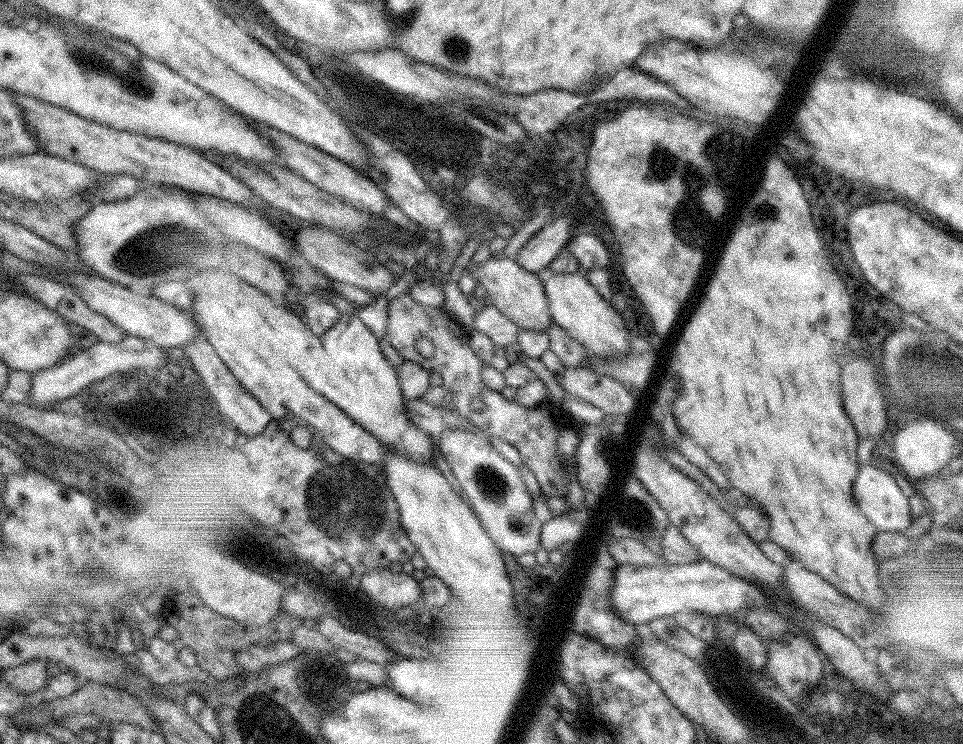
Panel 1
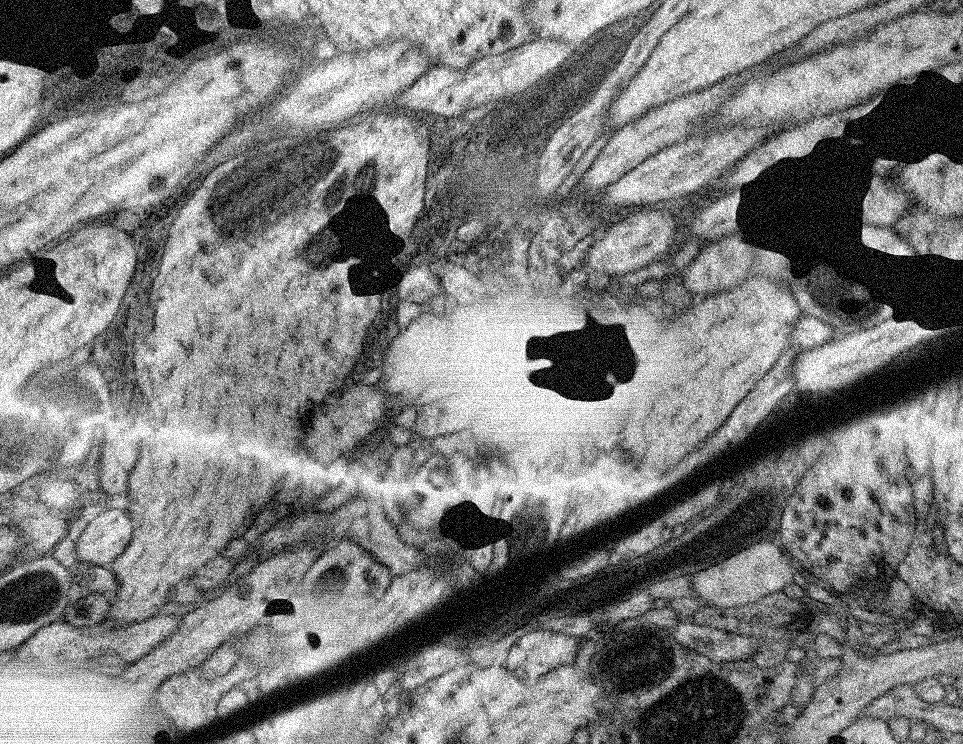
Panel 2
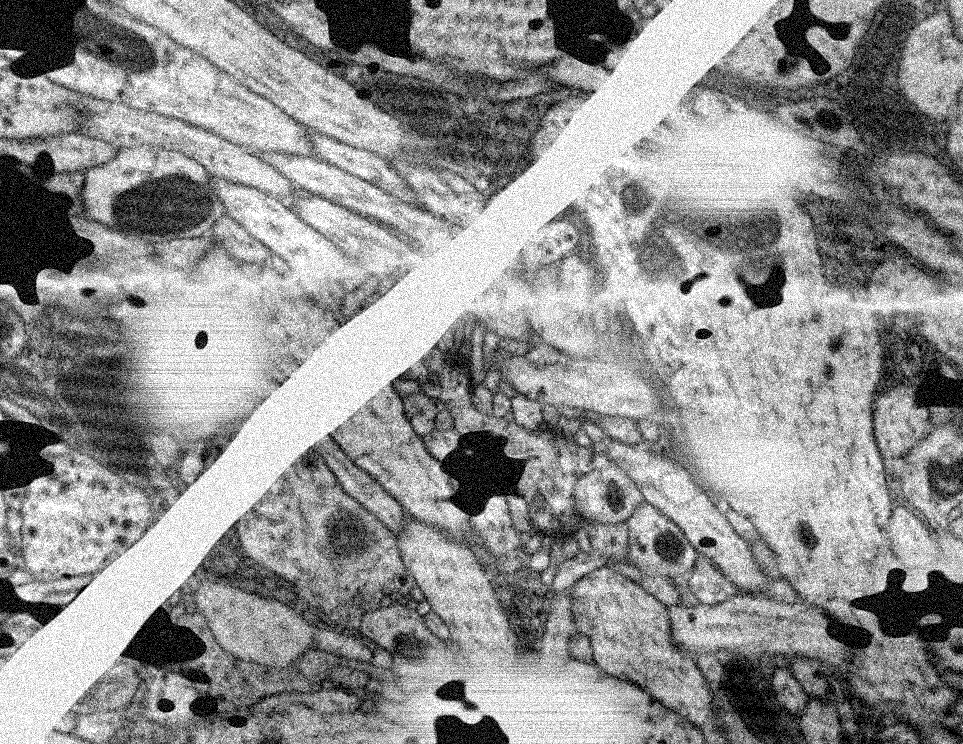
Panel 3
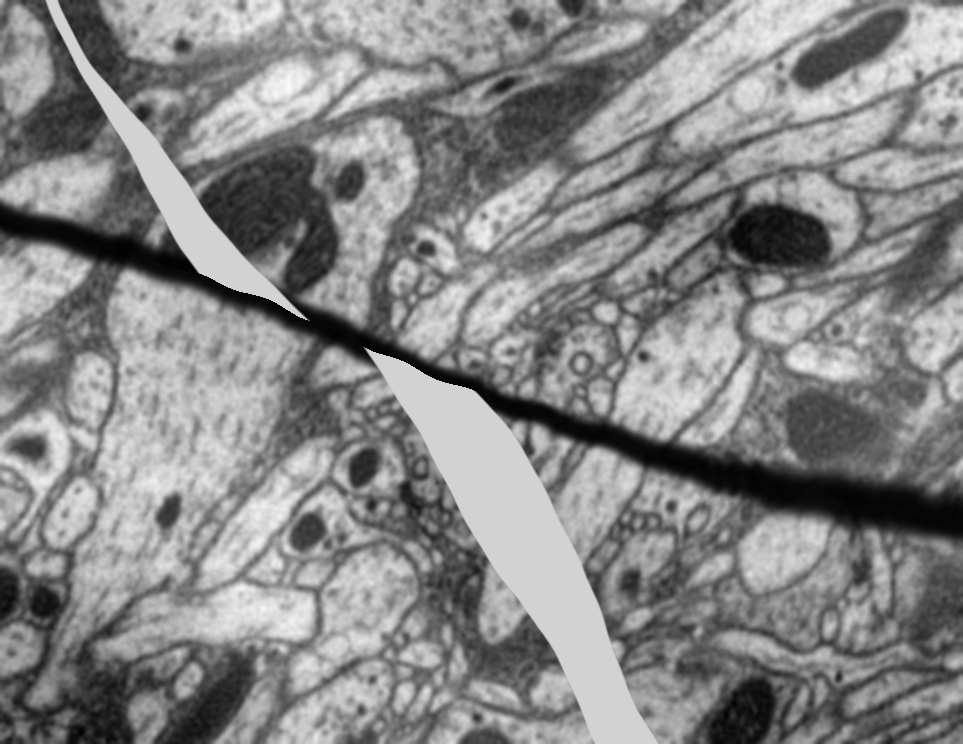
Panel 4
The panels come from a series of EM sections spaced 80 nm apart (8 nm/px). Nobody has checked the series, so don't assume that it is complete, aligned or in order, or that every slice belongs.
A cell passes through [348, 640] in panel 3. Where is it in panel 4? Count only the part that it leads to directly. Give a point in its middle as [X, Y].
[722, 563]

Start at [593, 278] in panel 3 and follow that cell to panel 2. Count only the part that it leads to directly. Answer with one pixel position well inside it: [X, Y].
[419, 287]

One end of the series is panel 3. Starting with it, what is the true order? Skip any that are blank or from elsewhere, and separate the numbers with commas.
3, 4, 1, 2

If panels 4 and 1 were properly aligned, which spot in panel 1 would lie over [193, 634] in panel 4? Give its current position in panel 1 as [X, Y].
[752, 607]

